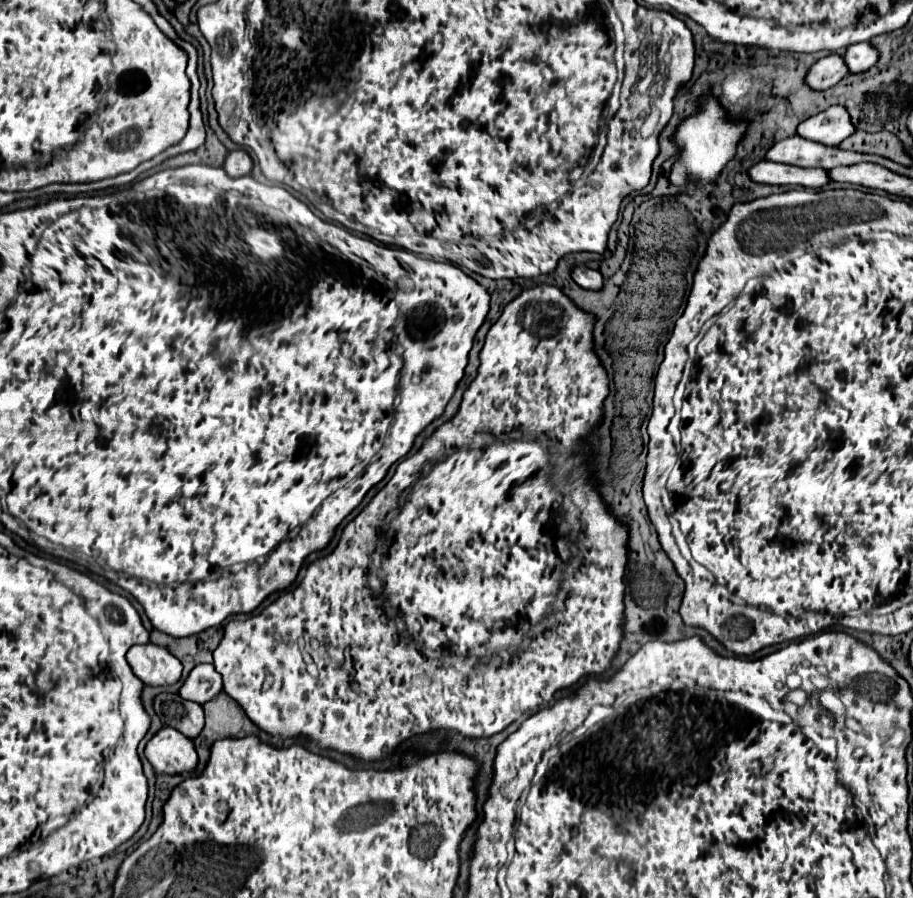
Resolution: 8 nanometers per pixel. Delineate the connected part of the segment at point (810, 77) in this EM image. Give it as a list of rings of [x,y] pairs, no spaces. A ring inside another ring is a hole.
[[[829,54],[829,56],[817,60],[817,62],[811,66],[805,82],[807,82],[811,88],[815,88],[815,90],[827,90],[827,88],[835,86],[835,84],[837,84],[841,78],[845,78],[847,74],[849,74],[849,72],[847,72],[847,64],[843,62],[843,56],[839,56],[839,54]]]

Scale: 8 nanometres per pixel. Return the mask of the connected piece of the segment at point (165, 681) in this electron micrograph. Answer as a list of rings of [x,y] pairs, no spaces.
[[[135,644],[127,652],[127,662],[137,678],[147,686],[169,686],[179,682],[183,666],[167,650],[157,644]]]

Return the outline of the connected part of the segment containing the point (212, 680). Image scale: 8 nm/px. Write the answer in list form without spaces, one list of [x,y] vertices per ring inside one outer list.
[[[199,664],[191,670],[191,674],[187,676],[179,694],[185,700],[205,704],[205,702],[213,700],[221,690],[223,690],[223,682],[221,682],[221,674],[215,672],[215,666]]]

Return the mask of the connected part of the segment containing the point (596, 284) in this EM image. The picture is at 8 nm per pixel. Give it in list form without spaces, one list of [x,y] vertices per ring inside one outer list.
[[[583,266],[573,268],[573,280],[575,280],[581,288],[587,288],[587,290],[601,290],[601,288],[605,286],[605,280],[603,280],[603,276],[601,276],[599,270],[583,268]]]

